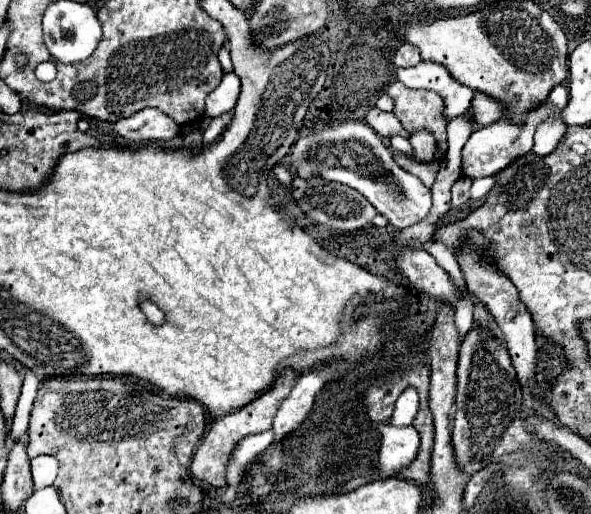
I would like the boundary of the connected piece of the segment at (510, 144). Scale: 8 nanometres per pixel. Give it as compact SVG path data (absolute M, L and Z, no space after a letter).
M546 100L539 106L534 106L532 110L526 112L524 124L516 124L510 116L502 116L500 136L496 136L496 140L468 140L468 142L464 144L464 148L462 148L462 176L468 176L468 178L494 176L494 174L500 172L510 160L514 160L516 156L522 156L522 154L530 152L532 146L534 146L536 126L538 126L542 120L552 118L552 114L556 114L556 112L552 110Z

